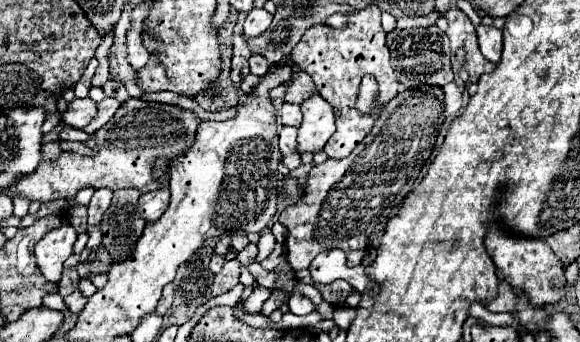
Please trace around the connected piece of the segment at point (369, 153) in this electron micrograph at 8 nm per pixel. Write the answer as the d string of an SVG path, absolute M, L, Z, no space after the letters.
M364 76L356 110L376 116L370 134L350 156L340 160L328 158L312 166L302 200L288 206L278 218L288 228L286 254L298 282L312 284L308 264L324 250L340 248L348 256L348 266L362 264L370 234L408 196L434 150L438 130L444 122L444 92L440 86L410 88L384 106L376 102L378 82L374 76Z

